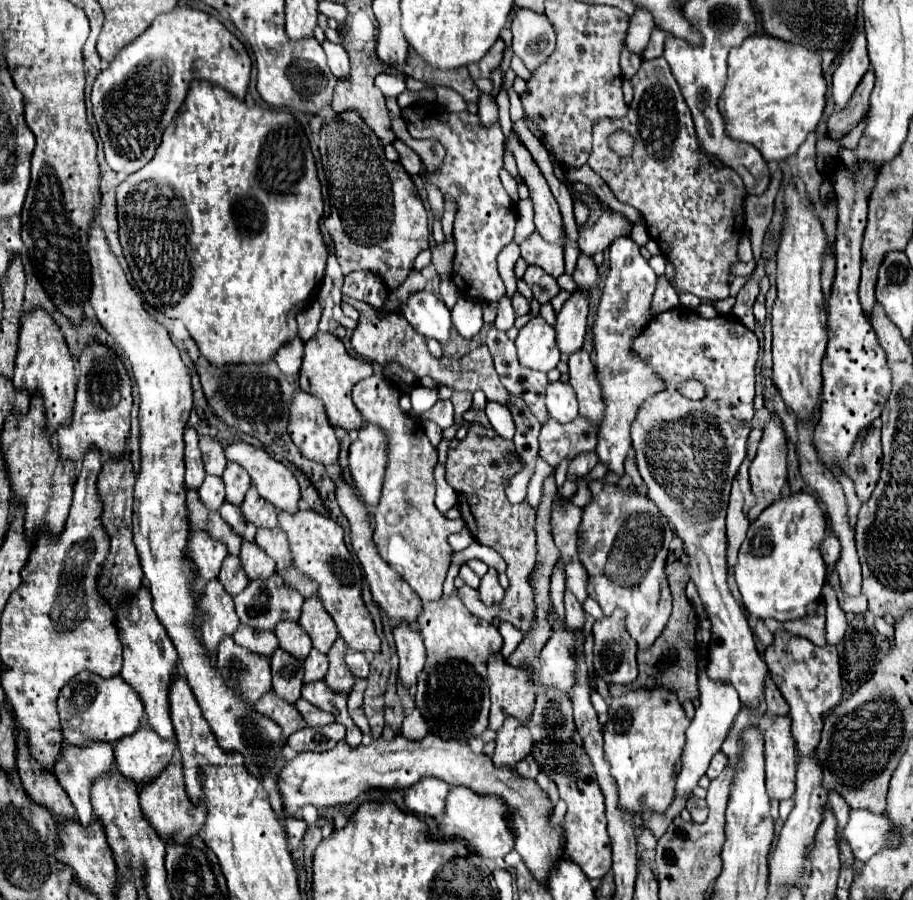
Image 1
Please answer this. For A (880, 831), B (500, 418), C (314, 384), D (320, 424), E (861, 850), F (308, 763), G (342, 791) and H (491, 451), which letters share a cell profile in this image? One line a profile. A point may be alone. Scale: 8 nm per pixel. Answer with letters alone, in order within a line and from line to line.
A E
B
C
D
F G
H

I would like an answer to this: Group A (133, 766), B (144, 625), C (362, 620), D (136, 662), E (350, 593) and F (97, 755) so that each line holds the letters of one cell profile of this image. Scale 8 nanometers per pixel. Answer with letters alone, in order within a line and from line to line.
A
B D
C E
F

